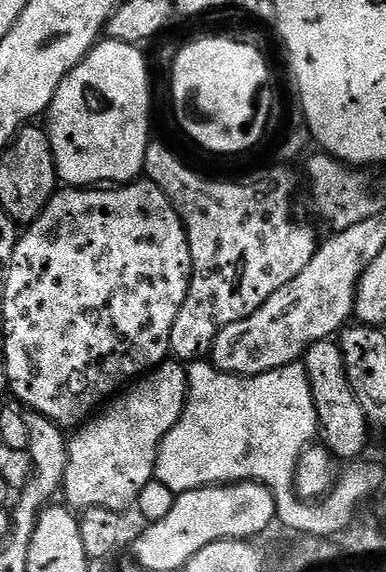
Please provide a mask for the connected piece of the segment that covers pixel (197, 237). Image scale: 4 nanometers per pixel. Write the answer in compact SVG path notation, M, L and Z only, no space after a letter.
M152 141L149 142L146 149L143 174L146 176L147 182L158 185L158 189L162 189L162 193L166 193L170 205L184 223L184 232L190 245L192 280L188 286L186 301L182 301L182 309L178 309L178 317L174 321L174 329L170 333L171 354L180 361L200 361L211 352L212 342L218 337L218 333L222 333L222 329L226 329L226 325L234 325L238 321L250 317L250 313L254 313L267 299L274 297L274 293L278 293L278 289L282 289L282 285L294 281L294 277L298 277L298 273L302 273L302 269L306 269L306 265L310 265L318 246L318 238L316 239L315 233L310 228L303 227L292 216L292 194L296 191L296 179L284 167L276 167L273 171L266 172L261 179L252 179L249 183L227 183L224 179L207 179L206 176L199 175L196 171L191 171L166 144Z

